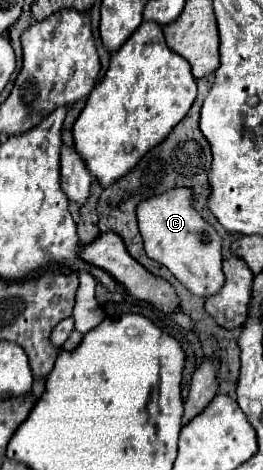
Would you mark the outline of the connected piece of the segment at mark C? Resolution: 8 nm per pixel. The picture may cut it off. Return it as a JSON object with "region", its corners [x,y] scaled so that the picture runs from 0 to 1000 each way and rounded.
{"region":[[[654,400],[608,417],[570,417],[525,434],[517,451],[555,540],[631,566],[730,626],[791,634],[852,609],[844,506],[738,443],[738,409],[722,400]]]}

